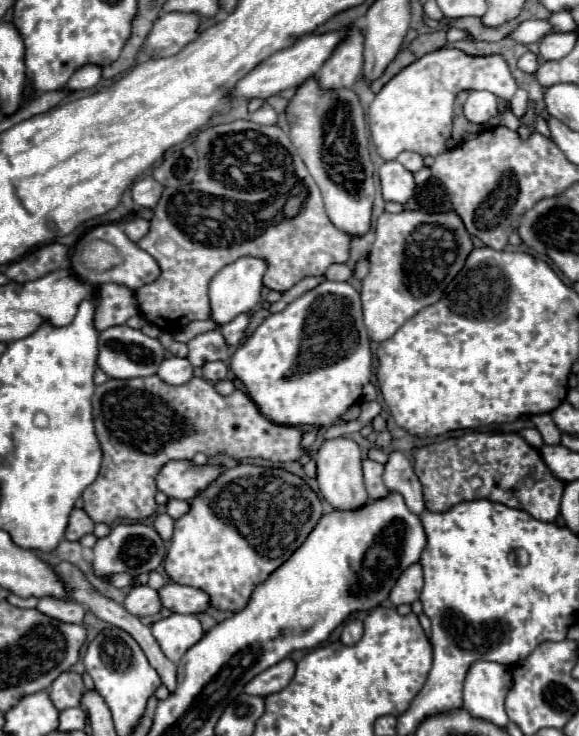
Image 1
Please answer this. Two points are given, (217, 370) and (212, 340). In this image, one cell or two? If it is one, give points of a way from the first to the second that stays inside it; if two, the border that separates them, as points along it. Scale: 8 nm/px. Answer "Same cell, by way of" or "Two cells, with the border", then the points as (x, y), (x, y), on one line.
Two cells, with the border (198, 370), (205, 363), (208, 362), (224, 361), (226, 363), (229, 363)

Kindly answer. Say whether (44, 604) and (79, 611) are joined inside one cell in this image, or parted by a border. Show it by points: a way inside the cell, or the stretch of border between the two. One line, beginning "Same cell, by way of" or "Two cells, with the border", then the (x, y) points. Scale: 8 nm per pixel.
Same cell, by way of (77, 609)

